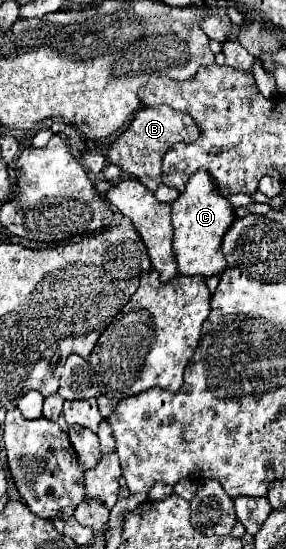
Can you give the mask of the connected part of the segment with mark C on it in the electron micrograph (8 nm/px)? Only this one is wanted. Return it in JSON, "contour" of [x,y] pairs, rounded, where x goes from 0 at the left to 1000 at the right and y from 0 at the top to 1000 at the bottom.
{"contour":[[[713,308],[685,311],[657,326],[650,344],[601,370],[608,461],[622,475],[622,494],[636,501],[713,501],[713,505],[769,501],[790,486],[790,472],[769,457],[769,443],[811,403],[825,403],[825,392],[797,359],[755,344],[727,311]]]}

